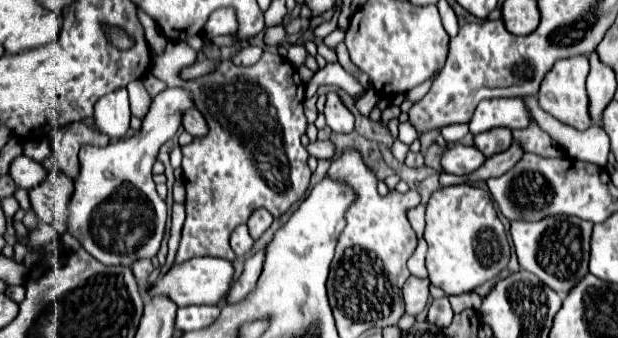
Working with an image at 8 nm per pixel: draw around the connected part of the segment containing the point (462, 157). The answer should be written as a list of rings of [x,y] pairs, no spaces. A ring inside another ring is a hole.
[[[455,144],[449,150],[443,152],[441,158],[441,166],[445,172],[455,174],[455,176],[467,176],[471,172],[475,172],[477,168],[481,168],[481,164],[487,158],[483,156],[483,152],[479,152],[479,148],[475,146],[463,146],[463,144]]]

